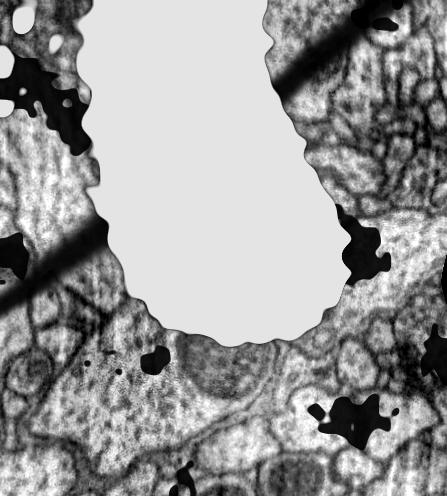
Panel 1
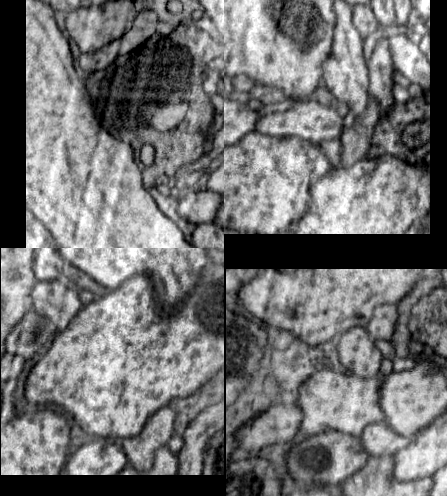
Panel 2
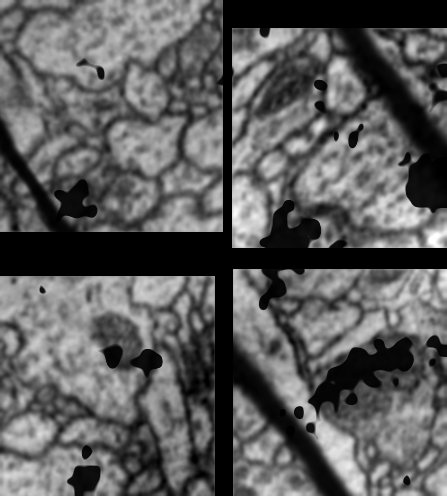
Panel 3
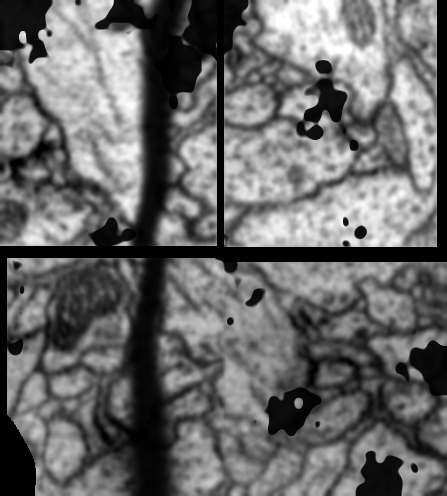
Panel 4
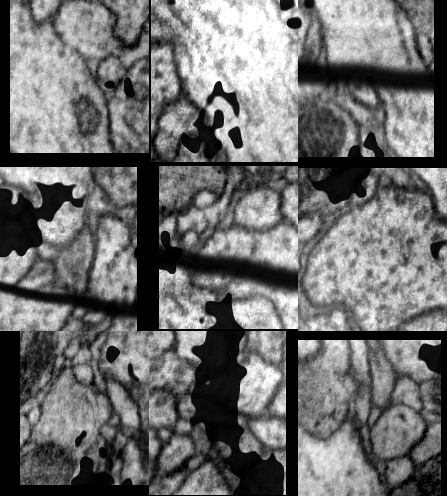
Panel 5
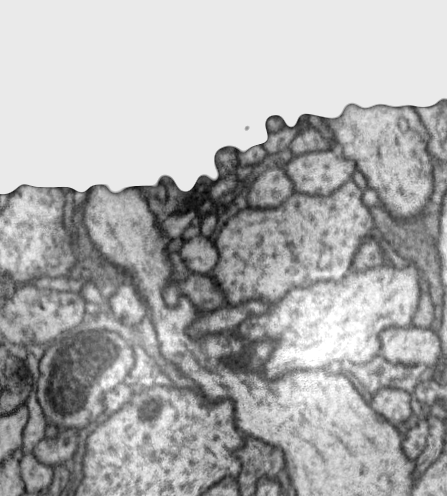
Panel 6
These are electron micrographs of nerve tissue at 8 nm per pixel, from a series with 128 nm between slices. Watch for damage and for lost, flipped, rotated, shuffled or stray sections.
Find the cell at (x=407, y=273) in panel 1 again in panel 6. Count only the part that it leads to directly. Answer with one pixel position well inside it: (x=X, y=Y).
(x=313, y=325)

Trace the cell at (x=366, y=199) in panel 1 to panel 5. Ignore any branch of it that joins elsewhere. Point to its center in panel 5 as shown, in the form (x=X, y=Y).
(x=46, y=251)

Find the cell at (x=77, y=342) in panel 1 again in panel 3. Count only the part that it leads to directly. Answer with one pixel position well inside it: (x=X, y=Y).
(x=345, y=92)

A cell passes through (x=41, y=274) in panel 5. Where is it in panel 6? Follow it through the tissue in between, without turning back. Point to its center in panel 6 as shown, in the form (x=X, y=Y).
(x=370, y=255)

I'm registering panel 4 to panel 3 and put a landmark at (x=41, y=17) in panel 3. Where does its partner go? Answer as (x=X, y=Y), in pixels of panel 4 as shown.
(x=274, y=213)

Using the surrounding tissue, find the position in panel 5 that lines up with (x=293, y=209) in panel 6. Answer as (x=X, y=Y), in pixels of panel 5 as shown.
(x=268, y=243)

